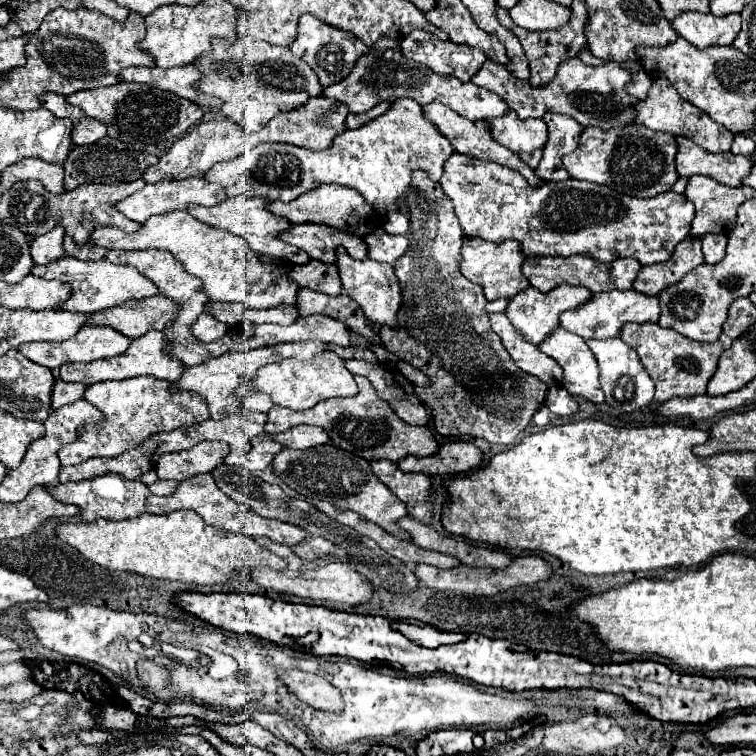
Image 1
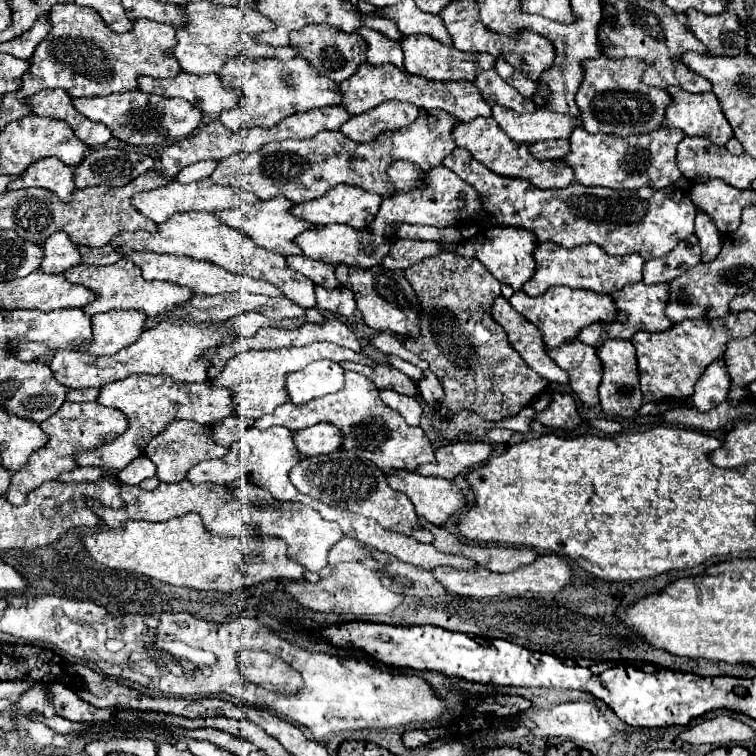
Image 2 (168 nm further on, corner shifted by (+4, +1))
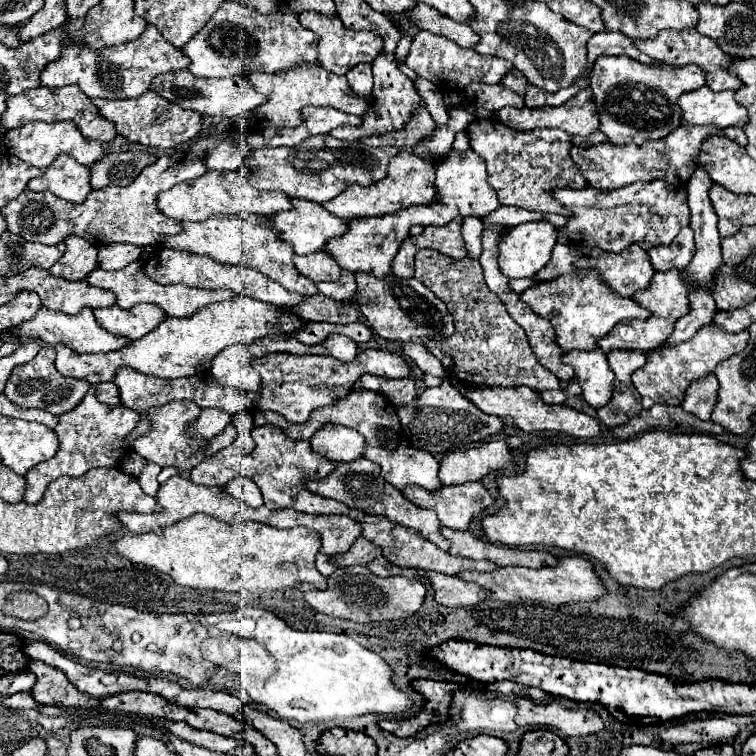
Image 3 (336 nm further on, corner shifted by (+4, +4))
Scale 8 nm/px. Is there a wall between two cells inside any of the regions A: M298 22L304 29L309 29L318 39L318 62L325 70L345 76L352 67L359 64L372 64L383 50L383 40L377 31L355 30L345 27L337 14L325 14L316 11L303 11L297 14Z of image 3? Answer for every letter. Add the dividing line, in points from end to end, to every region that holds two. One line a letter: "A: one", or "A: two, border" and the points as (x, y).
A: one

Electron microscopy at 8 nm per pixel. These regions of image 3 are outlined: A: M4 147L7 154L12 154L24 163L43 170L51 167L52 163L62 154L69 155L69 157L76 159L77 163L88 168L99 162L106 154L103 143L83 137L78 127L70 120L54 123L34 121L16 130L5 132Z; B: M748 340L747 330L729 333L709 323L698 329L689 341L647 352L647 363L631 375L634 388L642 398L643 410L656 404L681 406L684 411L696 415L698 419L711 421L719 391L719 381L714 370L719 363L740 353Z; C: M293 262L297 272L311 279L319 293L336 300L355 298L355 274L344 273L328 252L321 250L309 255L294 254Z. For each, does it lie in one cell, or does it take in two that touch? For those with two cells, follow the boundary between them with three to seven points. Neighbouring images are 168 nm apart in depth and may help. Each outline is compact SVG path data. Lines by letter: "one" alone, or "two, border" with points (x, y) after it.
A: one
B: two, border (713, 374), (707, 374), (693, 381), (687, 387), (681, 405)
C: two, border (343, 273), (336, 279), (314, 283)

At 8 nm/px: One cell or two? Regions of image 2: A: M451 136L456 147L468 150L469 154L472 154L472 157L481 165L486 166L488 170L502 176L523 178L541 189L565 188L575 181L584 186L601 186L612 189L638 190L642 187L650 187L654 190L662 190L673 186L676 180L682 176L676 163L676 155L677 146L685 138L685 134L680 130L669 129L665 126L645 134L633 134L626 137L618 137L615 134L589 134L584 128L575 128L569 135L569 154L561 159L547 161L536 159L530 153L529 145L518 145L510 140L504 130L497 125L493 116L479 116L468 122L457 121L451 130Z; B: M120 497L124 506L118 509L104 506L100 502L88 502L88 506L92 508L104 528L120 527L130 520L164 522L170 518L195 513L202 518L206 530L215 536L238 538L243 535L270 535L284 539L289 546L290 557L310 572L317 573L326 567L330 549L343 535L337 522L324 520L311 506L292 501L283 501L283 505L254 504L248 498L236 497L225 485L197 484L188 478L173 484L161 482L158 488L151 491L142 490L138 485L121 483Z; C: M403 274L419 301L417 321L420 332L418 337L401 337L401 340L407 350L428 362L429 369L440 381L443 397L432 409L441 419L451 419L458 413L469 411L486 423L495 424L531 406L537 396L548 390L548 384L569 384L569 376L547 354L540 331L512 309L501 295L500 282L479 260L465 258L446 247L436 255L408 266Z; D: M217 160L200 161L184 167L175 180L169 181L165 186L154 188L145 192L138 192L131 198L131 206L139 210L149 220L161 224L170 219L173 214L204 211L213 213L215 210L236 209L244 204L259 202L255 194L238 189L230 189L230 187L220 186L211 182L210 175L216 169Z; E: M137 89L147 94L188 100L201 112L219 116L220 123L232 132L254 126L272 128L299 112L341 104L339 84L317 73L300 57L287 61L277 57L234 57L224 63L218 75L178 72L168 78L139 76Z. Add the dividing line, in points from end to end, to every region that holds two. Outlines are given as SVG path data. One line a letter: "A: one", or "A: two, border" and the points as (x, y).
A: two, border (560, 159), (572, 170), (575, 180)
B: one
C: two, border (501, 295), (492, 302), (491, 317), (502, 328), (511, 348), (549, 383)
D: two, border (209, 177), (203, 177), (190, 182), (181, 182), (175, 179)
E: two, border (218, 75), (224, 87), (240, 91), (240, 98), (234, 106), (223, 109), (217, 115)

